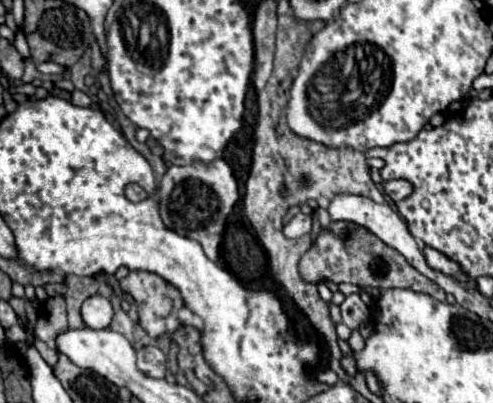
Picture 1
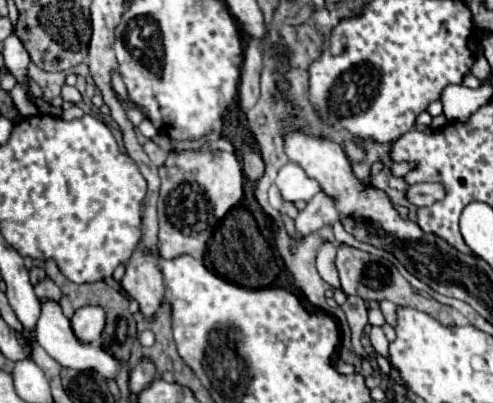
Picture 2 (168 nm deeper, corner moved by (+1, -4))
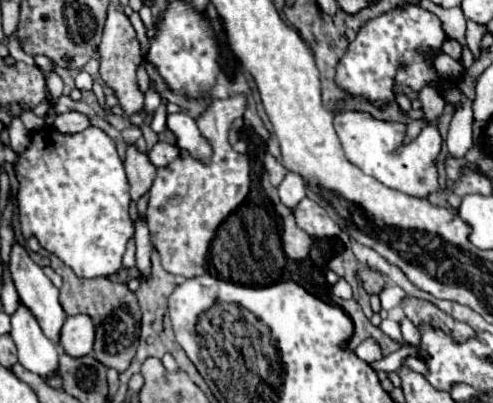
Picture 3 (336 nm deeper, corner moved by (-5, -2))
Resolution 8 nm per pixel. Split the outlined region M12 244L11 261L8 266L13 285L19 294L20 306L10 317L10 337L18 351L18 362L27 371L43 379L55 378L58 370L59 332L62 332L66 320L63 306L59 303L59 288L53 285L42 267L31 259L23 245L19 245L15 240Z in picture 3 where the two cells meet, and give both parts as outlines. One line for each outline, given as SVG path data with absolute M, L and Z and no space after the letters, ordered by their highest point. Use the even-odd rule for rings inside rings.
M13 240L12 244L11 261L8 266L13 285L19 294L20 305L29 309L31 315L39 322L39 328L42 329L48 340L58 344L59 332L62 332L62 327L66 320L63 306L59 303L59 288L53 285L49 277L43 272L42 267L31 259L31 256L27 253L27 249L23 245L19 245L15 240Z
M20 305L11 318L10 337L18 351L18 362L43 379L55 378L58 370L58 344L48 340L31 312Z

